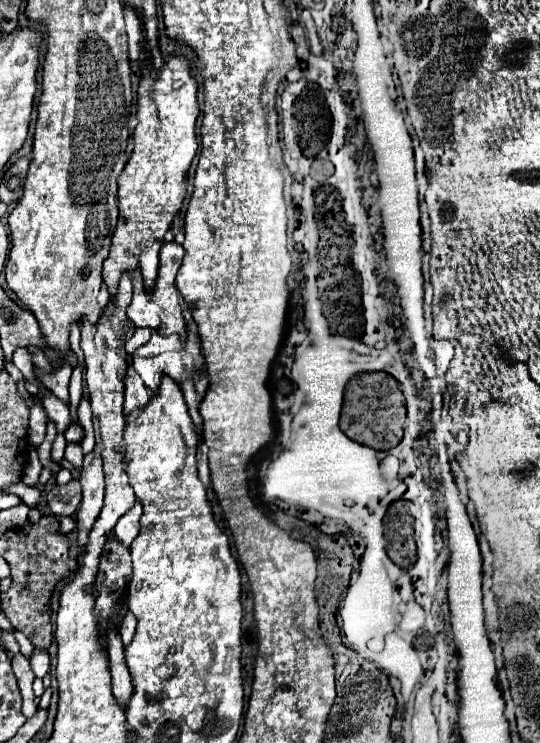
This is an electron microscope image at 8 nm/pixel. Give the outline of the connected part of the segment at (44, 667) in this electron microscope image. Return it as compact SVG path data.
M34 648L32 650L32 656L30 656L31 670L38 676L38 678L44 678L50 670L50 656L48 656L48 650L40 650L40 648Z

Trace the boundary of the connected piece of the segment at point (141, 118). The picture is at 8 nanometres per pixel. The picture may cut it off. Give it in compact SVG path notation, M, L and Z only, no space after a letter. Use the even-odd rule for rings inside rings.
M182 56L164 58L164 66L158 70L158 78L144 74L140 82L134 152L118 178L120 218L112 236L110 256L104 260L102 270L102 278L112 300L116 298L120 276L136 268L141 269L146 292L152 292L156 286L158 252L174 216L182 210L186 198L186 172L198 150L194 128L200 108L196 90L198 84L190 74L190 62ZM176 84L180 84L180 88L176 88Z

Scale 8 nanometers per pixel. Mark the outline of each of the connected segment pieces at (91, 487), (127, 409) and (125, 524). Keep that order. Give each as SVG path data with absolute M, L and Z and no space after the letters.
M92 450L90 454L84 456L80 484L82 484L82 504L76 512L76 522L78 522L78 546L82 552L88 540L88 532L100 514L100 506L104 498L104 472L98 450Z
M130 366L126 374L126 398L124 398L124 414L126 420L130 420L132 412L142 410L150 400L148 390L144 390L144 382L140 382L136 370Z
M136 502L132 506L132 510L128 510L128 514L124 514L120 518L120 522L114 528L114 536L118 538L120 544L124 544L126 548L130 548L132 540L138 536L140 532L140 516L142 516L142 504Z

